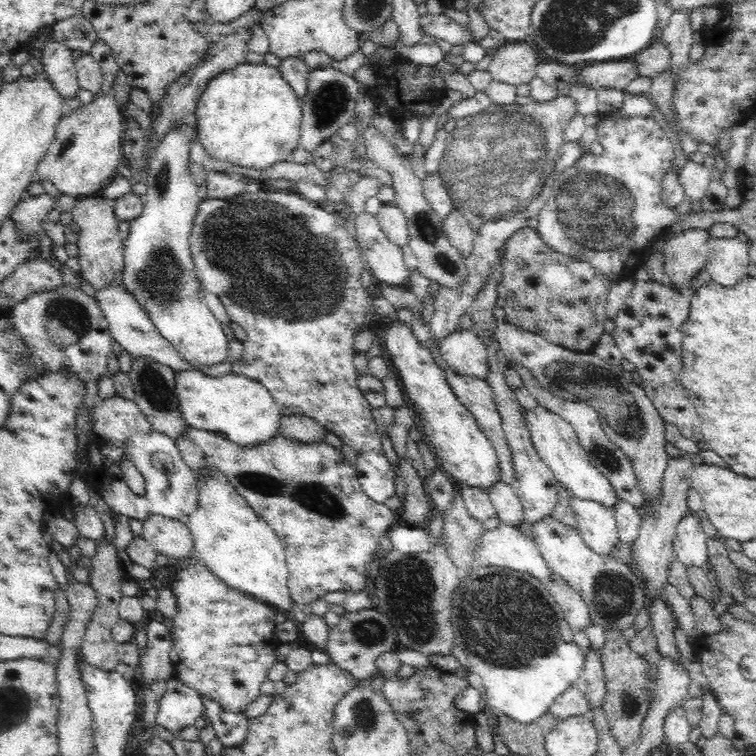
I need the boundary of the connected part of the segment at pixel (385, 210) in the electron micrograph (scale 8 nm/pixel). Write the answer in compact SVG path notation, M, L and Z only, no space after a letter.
M382 204L376 217L382 232L390 243L396 245L400 250L409 244L407 218L395 204Z

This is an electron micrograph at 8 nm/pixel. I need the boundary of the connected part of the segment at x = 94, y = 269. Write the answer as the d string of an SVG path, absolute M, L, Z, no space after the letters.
M88 197L78 200L71 212L73 222L80 226L77 246L77 256L81 268L78 276L81 283L90 285L96 292L103 291L110 285L116 283L117 275L122 270L122 239L118 233L119 220L114 212L112 203L100 197Z

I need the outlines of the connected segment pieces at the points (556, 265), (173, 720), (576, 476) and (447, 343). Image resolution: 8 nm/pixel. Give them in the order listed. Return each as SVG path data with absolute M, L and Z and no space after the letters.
M526 226L506 239L499 266L500 282L508 290L503 307L508 323L580 353L592 352L600 337L606 334L605 305L609 286L588 263L548 249L538 233Z
M176 678L166 683L166 692L158 699L158 703L156 726L162 727L170 735L170 744L172 739L183 739L183 730L194 726L196 720L205 714L202 697Z
M537 407L535 411L526 412L526 424L530 429L535 449L540 458L551 468L553 476L564 483L573 494L582 500L598 503L608 511L612 511L618 504L619 496L610 480L606 479L591 463L586 451L582 448L574 427L560 416Z
M472 330L450 334L442 342L440 353L449 370L459 378L486 382L490 372L487 346Z

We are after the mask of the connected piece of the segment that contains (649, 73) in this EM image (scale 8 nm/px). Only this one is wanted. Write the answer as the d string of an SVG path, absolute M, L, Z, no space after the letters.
M653 41L648 47L635 53L630 60L636 69L636 78L644 76L653 81L664 71L669 70L670 51L662 44L662 41Z

